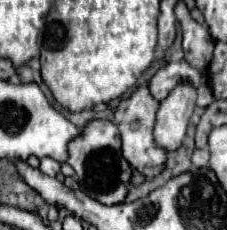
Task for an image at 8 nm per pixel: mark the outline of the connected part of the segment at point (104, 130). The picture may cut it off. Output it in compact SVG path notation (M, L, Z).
M110 120L88 122L82 128L82 132L74 140L70 140L66 162L76 170L80 188L90 198L94 198L102 204L120 204L126 198L132 170L120 152L120 132L114 122L110 122Z

